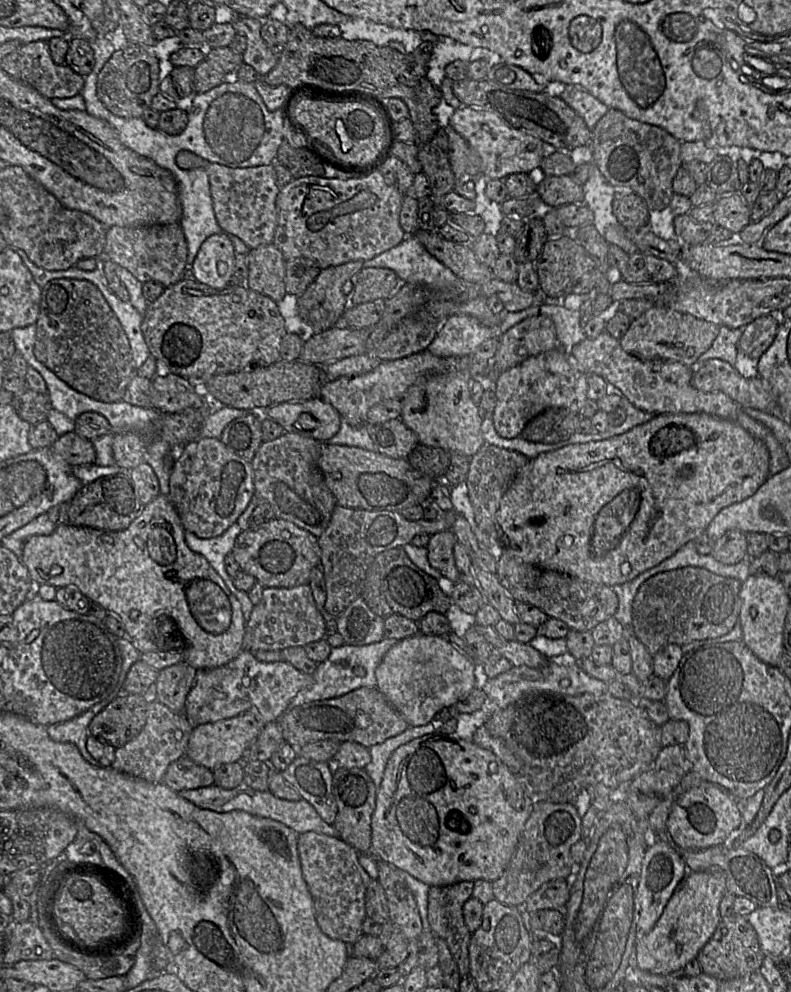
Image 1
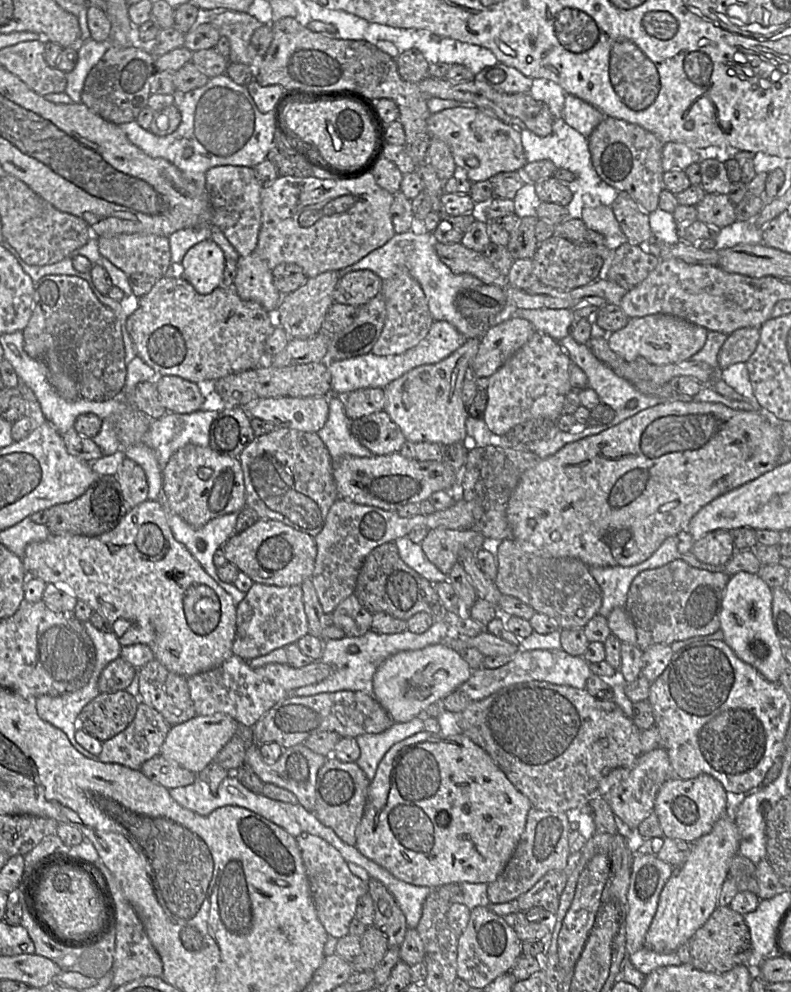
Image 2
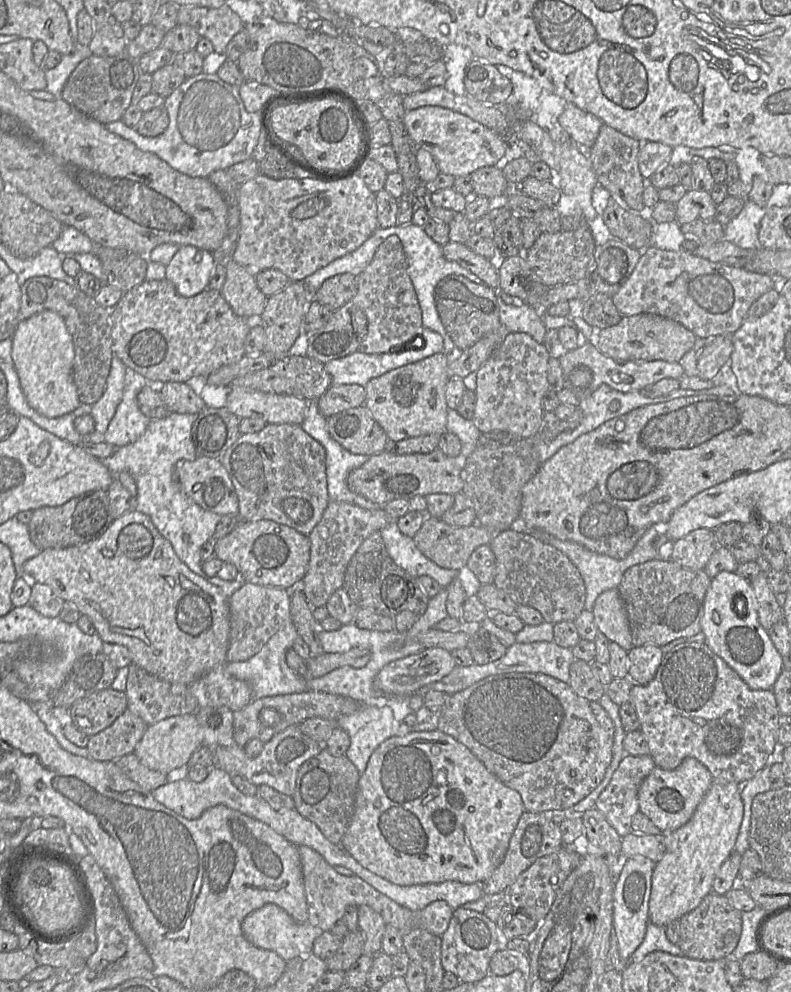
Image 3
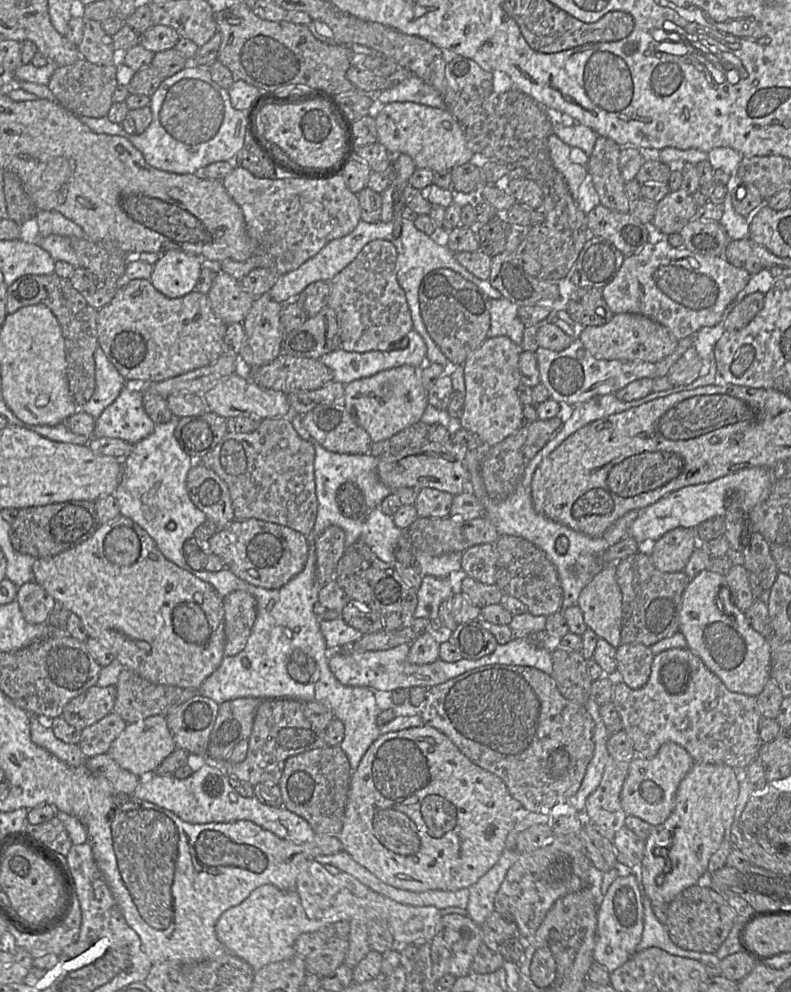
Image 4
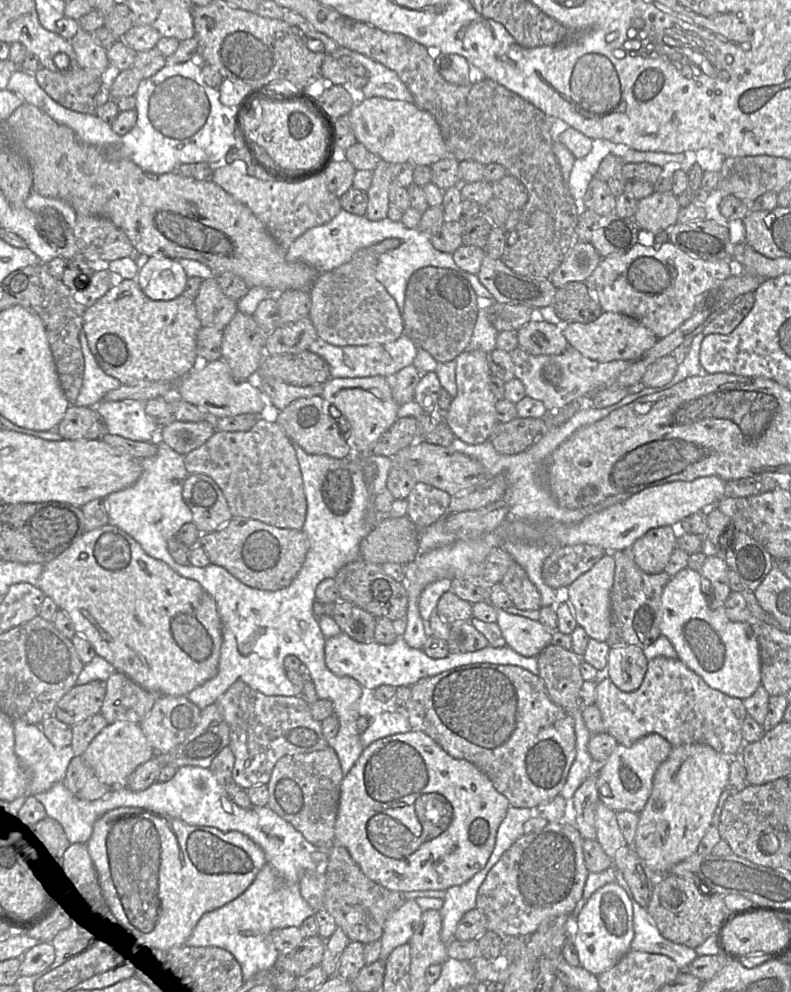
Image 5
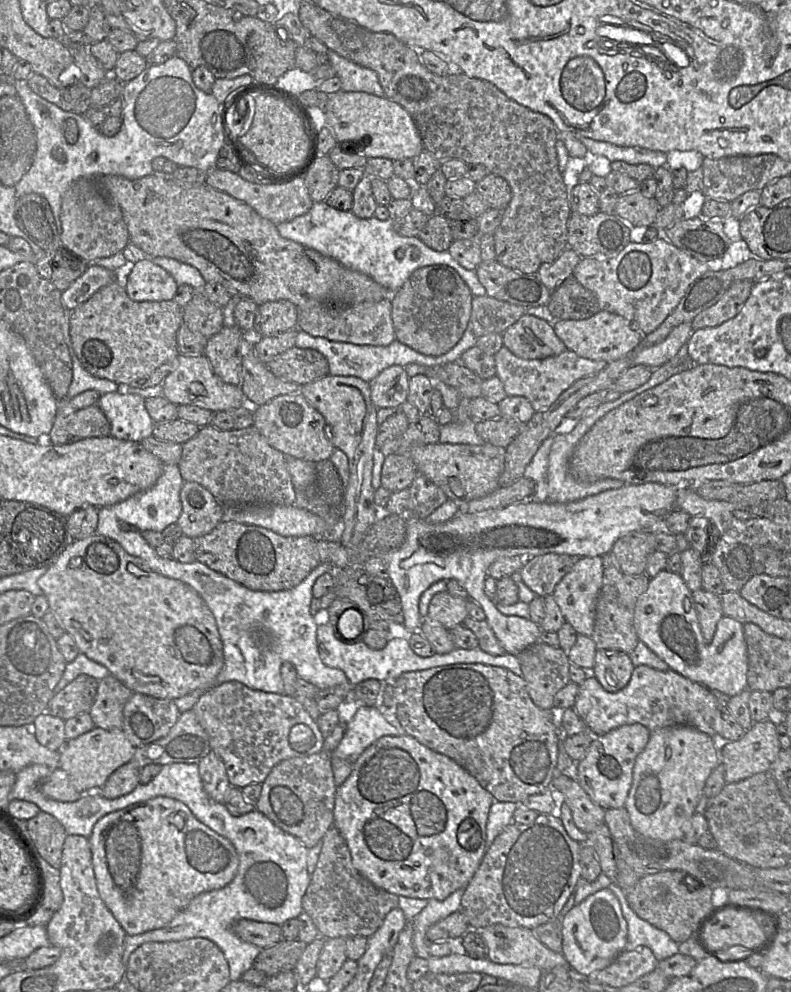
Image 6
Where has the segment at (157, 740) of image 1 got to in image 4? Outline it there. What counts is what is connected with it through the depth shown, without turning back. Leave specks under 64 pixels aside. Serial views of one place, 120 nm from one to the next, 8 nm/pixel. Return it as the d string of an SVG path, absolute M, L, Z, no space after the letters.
M111 712L91 726L81 730L79 747L88 757L106 754L111 743L127 726L118 714Z

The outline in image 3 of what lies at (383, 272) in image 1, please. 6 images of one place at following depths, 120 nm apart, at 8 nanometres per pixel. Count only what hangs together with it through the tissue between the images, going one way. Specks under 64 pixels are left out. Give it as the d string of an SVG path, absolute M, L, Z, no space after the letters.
M350 273L330 277L316 291L313 301L337 310L350 303L357 294L358 284L356 275Z

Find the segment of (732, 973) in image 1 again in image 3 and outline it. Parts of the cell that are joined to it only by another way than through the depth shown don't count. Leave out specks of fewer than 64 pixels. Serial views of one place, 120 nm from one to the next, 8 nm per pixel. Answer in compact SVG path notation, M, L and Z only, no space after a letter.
M713 891L690 912L679 919L679 939L677 946L683 956L697 960L719 960L727 957L737 946L741 930L741 911L735 909L725 895Z

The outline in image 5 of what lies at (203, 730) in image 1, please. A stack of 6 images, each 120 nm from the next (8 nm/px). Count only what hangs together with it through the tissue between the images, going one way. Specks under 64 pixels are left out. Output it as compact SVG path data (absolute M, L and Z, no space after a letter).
M117 721L103 728L80 756L97 778L112 788L125 786L135 769L152 759L155 754L156 752L147 742L139 723Z

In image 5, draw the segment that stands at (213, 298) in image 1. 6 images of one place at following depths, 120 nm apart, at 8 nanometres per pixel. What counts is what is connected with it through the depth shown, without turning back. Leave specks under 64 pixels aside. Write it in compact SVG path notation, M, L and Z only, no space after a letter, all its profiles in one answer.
M125 279L113 285L84 313L83 330L89 348L100 368L122 384L148 382L178 382L200 363L196 339L202 324L194 300L180 295L173 300L152 300L140 288L136 279Z

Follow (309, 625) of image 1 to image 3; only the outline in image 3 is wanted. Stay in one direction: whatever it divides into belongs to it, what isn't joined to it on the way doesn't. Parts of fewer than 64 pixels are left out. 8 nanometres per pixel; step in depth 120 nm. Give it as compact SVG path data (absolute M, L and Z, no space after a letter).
M245 582L229 597L230 635L227 662L246 661L268 642L288 622L292 622L290 607L294 590L267 587Z

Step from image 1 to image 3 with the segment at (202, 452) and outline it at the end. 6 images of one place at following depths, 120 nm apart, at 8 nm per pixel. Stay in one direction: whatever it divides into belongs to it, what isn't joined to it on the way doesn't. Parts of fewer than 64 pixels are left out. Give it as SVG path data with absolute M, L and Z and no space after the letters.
M198 456L195 460L180 460L174 469L183 493L205 510L218 515L237 515L239 503L236 491L225 467L218 458Z

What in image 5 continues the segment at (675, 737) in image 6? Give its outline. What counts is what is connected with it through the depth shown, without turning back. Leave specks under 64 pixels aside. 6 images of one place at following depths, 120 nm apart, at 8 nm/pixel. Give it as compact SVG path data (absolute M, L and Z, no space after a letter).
M693 743L672 747L668 757L654 774L651 794L639 813L633 845L635 852L649 870L669 874L675 864L697 853L698 845L712 823L720 796L726 789L729 772L728 757L708 745Z

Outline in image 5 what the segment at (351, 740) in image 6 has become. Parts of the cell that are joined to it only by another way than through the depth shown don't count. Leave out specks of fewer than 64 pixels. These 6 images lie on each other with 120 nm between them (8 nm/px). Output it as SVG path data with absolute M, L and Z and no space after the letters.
M383 712L374 716L369 726L361 733L364 749L378 739L412 731L407 715Z

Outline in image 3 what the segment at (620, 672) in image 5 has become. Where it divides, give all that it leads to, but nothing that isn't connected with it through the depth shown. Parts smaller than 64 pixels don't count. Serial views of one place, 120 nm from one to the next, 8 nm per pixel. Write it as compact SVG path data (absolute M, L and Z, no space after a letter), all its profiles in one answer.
M646 644L627 651L628 678L638 685L648 684L655 676L662 659L660 647Z

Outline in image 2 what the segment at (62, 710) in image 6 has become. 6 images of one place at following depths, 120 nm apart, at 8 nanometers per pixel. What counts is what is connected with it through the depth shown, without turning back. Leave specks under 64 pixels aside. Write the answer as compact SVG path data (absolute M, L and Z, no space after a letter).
M125 690L100 693L78 715L78 729L100 741L122 732L134 719L140 700Z

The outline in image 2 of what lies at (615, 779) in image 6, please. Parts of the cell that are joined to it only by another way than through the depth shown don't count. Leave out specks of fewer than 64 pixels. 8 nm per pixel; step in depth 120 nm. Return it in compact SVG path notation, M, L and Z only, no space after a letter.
M700 774L692 779L674 777L663 783L654 803L664 835L692 843L709 833L717 820L728 815L727 792L713 776Z

